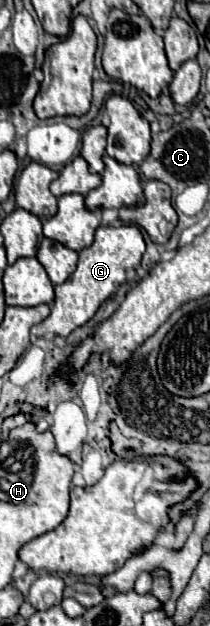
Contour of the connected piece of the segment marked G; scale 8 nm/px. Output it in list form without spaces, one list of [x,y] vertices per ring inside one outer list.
[[[123,224],[119,228],[113,226],[99,226],[95,232],[95,240],[89,248],[79,252],[77,270],[59,286],[55,286],[55,300],[51,306],[51,314],[31,328],[31,334],[41,338],[49,332],[57,336],[69,336],[75,328],[83,326],[97,308],[125,282],[125,272],[137,268],[141,256],[145,252],[145,240],[137,226]]]

